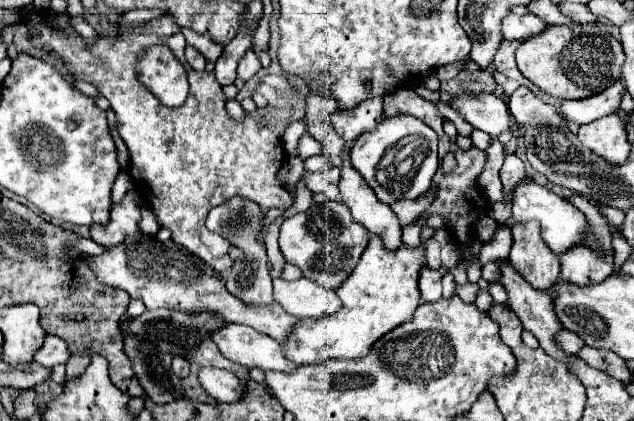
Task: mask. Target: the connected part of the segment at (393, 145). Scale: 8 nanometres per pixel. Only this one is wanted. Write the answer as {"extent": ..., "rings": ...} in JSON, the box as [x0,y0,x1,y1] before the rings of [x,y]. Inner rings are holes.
{"extent":[350,116,438,204],"rings":[[[392,116],[380,120],[374,130],[358,136],[350,150],[352,166],[364,176],[380,202],[394,204],[414,200],[432,184],[438,168],[438,138],[432,128],[412,116]]]}

